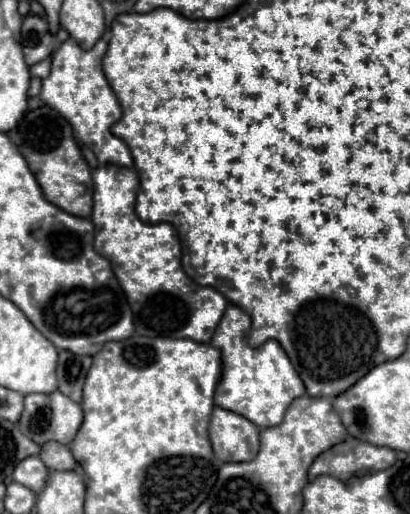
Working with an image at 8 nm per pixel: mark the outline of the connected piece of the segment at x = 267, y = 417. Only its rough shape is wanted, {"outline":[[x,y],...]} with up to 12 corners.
{"outline":[[230,304],[210,342],[222,352],[214,404],[278,426],[306,394],[278,342],[250,348]]}

